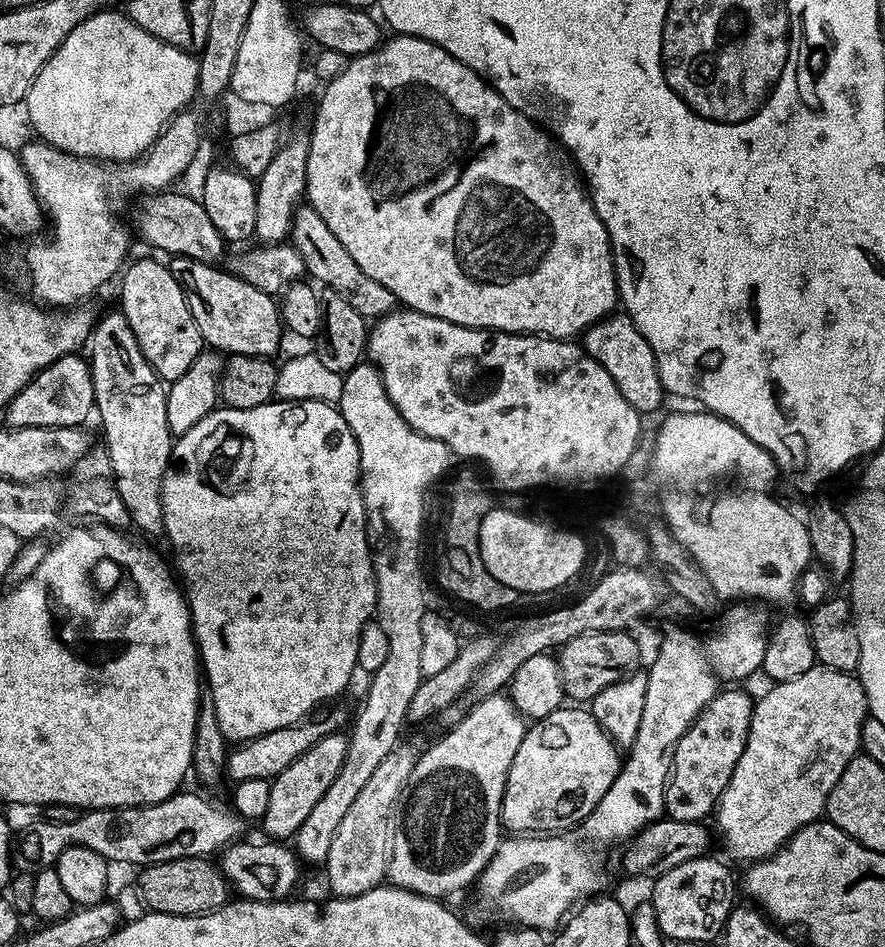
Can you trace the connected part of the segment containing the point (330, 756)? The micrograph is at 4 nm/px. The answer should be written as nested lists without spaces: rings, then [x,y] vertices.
[[[343,731],[331,732],[329,736],[323,736],[306,754],[294,758],[282,774],[278,774],[270,781],[270,803],[266,806],[266,814],[262,821],[262,827],[269,841],[284,842],[295,837],[298,826],[306,822],[310,810],[314,810],[314,805],[322,799],[322,794],[326,794],[326,789],[334,783],[334,778],[338,775],[338,770],[342,766],[342,758],[346,758],[346,748],[348,746],[347,735]]]

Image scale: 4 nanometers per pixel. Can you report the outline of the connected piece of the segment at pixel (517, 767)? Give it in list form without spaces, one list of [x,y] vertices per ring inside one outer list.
[[[562,706],[546,718],[535,721],[525,731],[522,746],[510,762],[508,777],[504,783],[504,799],[500,802],[500,823],[512,834],[556,834],[561,830],[572,830],[586,819],[598,806],[598,802],[610,790],[622,763],[616,754],[617,745],[604,728],[592,717],[591,711],[584,712],[580,706]]]

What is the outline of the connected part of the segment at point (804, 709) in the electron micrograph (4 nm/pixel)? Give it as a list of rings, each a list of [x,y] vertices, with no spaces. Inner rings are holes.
[[[817,666],[798,674],[798,678],[782,680],[752,706],[752,721],[742,756],[730,774],[726,790],[714,809],[718,840],[728,847],[729,861],[755,862],[773,856],[781,845],[798,830],[815,824],[825,815],[830,790],[842,778],[842,770],[860,752],[860,726],[868,712],[864,687],[851,672]]]

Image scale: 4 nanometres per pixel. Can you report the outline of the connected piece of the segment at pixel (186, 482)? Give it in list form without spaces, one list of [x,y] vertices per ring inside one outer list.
[[[289,400],[269,402],[253,408],[213,408],[206,418],[202,418],[202,422],[192,426],[186,434],[175,437],[172,463],[164,475],[163,506],[163,535],[168,536],[173,550],[177,552],[179,575],[186,589],[188,611],[192,613],[206,688],[213,694],[218,726],[225,739],[228,742],[243,742],[265,736],[274,730],[291,728],[309,714],[315,713],[323,700],[342,695],[344,687],[352,680],[352,672],[357,671],[358,638],[376,611],[376,573],[364,515],[364,494],[360,490],[358,442],[354,434],[350,434],[350,426],[346,426],[346,418],[342,418],[339,407],[321,400]]]

